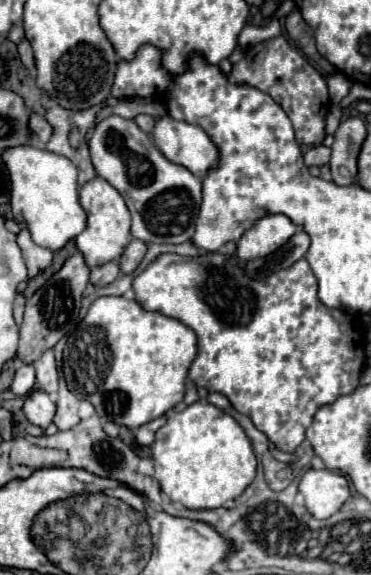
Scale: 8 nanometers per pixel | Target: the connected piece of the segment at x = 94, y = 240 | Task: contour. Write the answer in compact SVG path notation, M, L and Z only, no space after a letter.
M93 178L79 190L79 200L87 212L87 228L77 236L77 248L85 254L89 266L105 264L107 260L117 260L123 254L123 248L131 242L131 214L125 206L123 196L103 178Z

